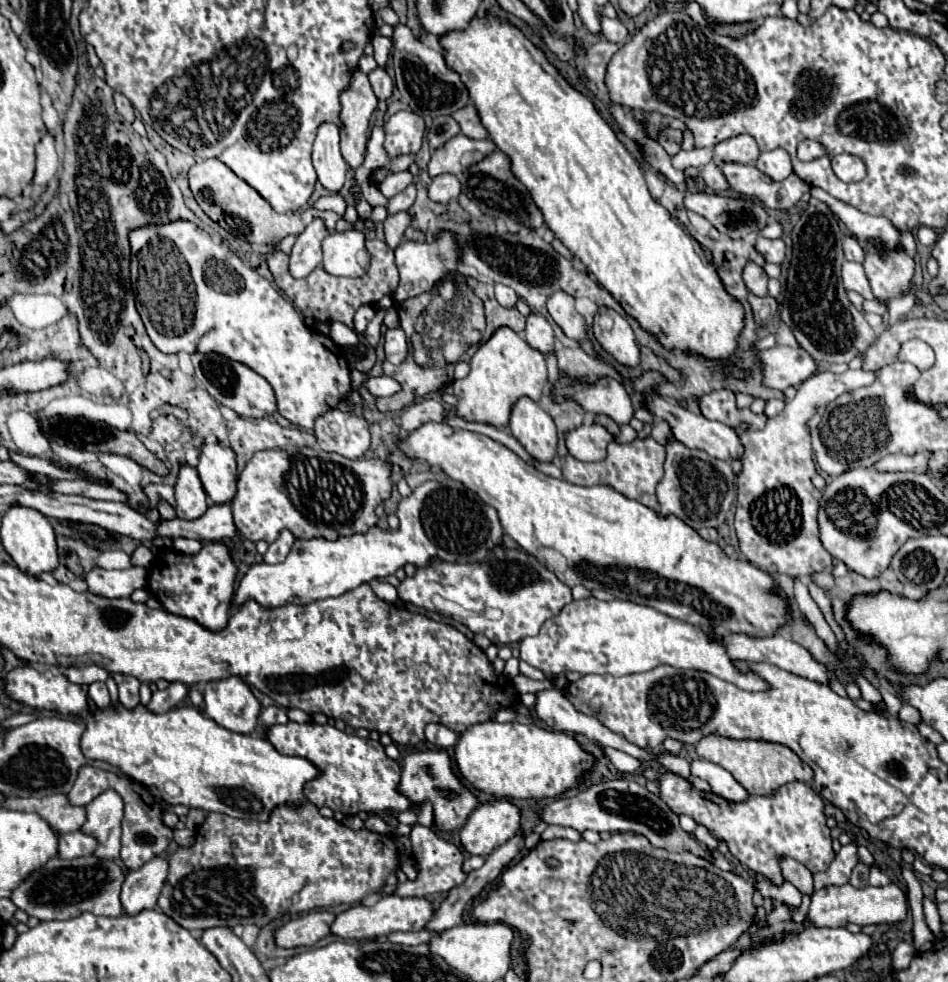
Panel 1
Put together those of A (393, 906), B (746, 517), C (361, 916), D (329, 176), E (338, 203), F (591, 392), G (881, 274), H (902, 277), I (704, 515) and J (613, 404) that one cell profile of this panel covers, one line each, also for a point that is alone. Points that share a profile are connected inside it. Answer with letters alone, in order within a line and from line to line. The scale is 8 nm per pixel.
A C
B
D
E
F J
G H
I

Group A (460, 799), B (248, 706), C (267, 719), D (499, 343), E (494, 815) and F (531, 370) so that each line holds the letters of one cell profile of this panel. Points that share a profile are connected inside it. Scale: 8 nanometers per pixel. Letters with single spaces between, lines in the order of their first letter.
A
B
C
D F
E

